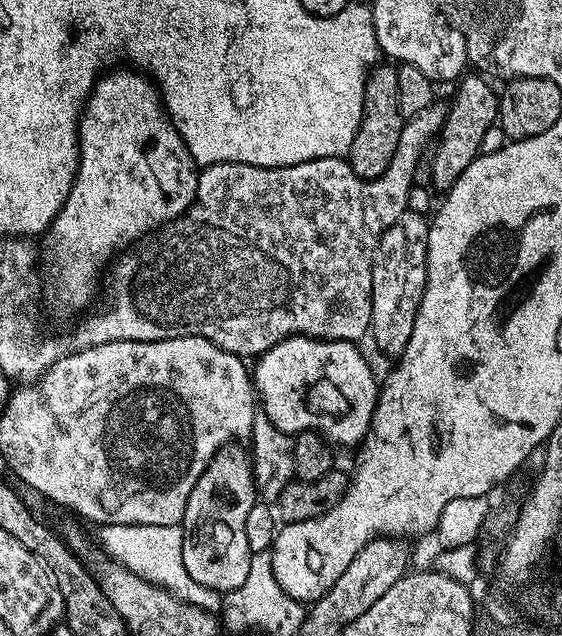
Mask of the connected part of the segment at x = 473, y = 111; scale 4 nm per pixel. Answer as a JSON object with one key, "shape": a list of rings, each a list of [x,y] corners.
{"shape":[[[469,72],[464,75],[456,83],[457,95],[453,98],[453,103],[448,103],[445,112],[445,123],[441,126],[441,132],[436,139],[438,144],[438,151],[434,158],[434,163],[431,164],[432,169],[432,189],[434,191],[447,192],[455,184],[455,180],[459,180],[459,176],[463,176],[463,172],[467,172],[467,164],[474,162],[481,153],[480,144],[482,143],[483,134],[487,128],[498,125],[499,122],[499,94],[495,89],[493,91],[494,83],[488,77],[482,76],[477,72]]]}

